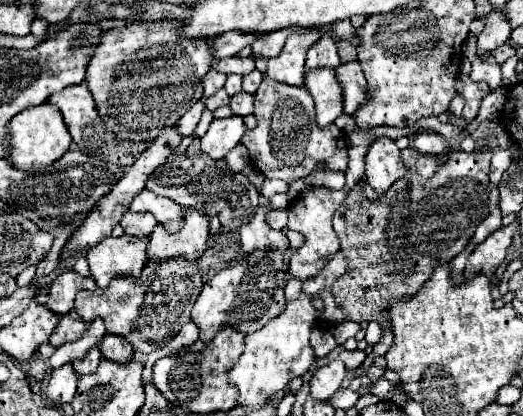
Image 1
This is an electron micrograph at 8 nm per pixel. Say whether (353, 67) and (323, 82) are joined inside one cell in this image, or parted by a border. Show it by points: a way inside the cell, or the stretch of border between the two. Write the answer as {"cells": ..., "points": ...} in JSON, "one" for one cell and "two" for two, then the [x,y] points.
{"cells":"two","points":[[333,69],[334,77],[337,77],[338,85],[341,85],[342,88],[342,105],[344,105],[344,113]]}

